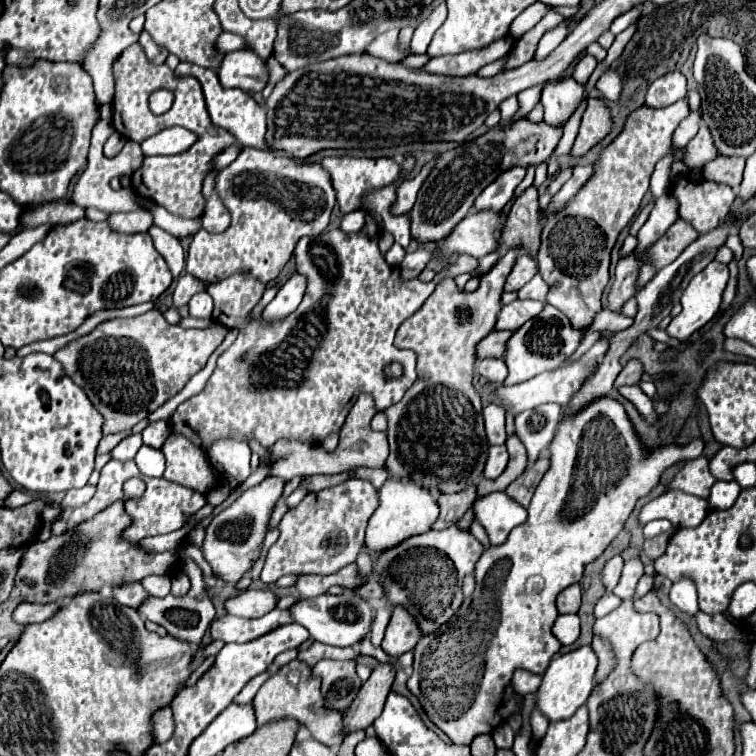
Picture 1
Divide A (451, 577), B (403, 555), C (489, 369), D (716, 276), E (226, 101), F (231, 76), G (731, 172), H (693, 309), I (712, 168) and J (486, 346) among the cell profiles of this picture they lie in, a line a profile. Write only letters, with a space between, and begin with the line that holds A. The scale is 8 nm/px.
A B
C
D H
E
F
G I
J

